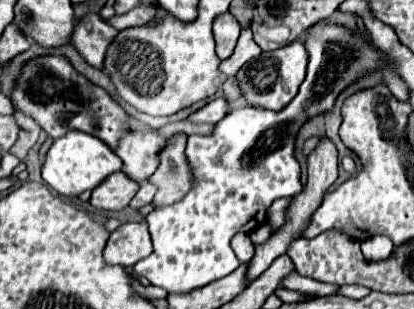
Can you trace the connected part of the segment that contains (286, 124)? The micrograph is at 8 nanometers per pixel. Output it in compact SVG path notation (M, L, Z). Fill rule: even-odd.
M325 20L315 24L307 30L305 46L309 52L309 66L307 66L307 78L301 84L297 96L279 112L257 108L257 106L245 106L235 108L225 116L225 120L215 124L215 132L211 136L189 136L187 138L187 158L191 160L191 168L195 174L195 184L191 192L167 206L157 208L147 214L147 226L153 244L153 254L145 260L137 262L133 268L139 276L145 276L153 286L165 288L167 292L191 292L195 288L201 288L209 282L215 282L227 274L231 274L241 262L233 254L229 242L237 232L251 232L255 226L261 226L267 222L267 210L269 206L279 198L291 198L301 192L301 166L295 158L295 138L301 130L301 126L321 114L327 114L333 110L333 104L337 96L353 82L361 80L365 74L381 70L385 64L395 68L395 62L375 46L371 38L361 36L361 32L351 32L347 26Z

